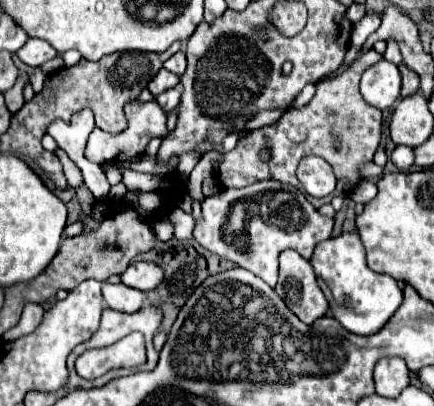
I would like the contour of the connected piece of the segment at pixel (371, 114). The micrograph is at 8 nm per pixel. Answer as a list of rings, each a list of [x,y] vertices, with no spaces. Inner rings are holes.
[[[372,53],[372,55],[362,55],[356,59],[348,69],[342,73],[330,75],[316,83],[318,91],[310,103],[298,109],[288,109],[278,125],[272,127],[262,127],[256,131],[250,131],[244,139],[238,141],[238,145],[232,151],[222,151],[220,167],[218,167],[218,183],[222,187],[232,187],[240,189],[258,181],[266,179],[276,179],[282,183],[290,183],[294,187],[302,187],[300,181],[296,179],[296,165],[300,163],[302,157],[306,155],[318,155],[324,157],[338,179],[338,185],[332,195],[316,199],[310,197],[310,203],[320,209],[324,203],[330,203],[334,195],[346,195],[350,193],[358,183],[360,183],[360,173],[358,165],[360,163],[370,163],[374,157],[374,151],[380,145],[380,135],[382,135],[382,111],[368,105],[358,89],[360,75],[364,69],[368,69],[372,63],[380,61],[382,55]],[[334,141],[340,141],[340,149],[334,147]],[[270,149],[272,157],[268,161],[260,159],[260,151]]]

